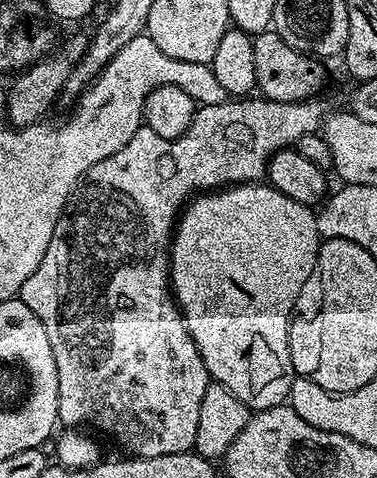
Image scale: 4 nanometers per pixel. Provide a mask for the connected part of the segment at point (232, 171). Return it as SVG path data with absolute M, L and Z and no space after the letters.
M248 95L242 99L228 99L217 103L216 105L199 105L196 108L191 126L187 128L183 134L177 139L161 139L161 135L157 135L157 131L141 127L133 135L133 139L129 139L129 143L125 143L125 147L121 147L121 151L113 151L113 155L109 155L107 159L101 159L101 163L97 163L93 167L89 167L89 171L83 176L83 180L75 187L75 192L72 193L67 201L67 206L63 209L63 214L59 217L57 227L53 231L53 239L49 239L49 247L45 247L45 255L41 259L41 263L37 263L37 271L33 271L33 275L29 275L29 279L25 279L25 283L19 288L18 300L25 303L25 307L29 307L29 311L33 311L37 315L37 319L41 319L41 323L45 327L45 335L49 335L49 347L53 347L53 359L57 363L57 387L59 388L59 421L62 424L67 424L67 427L87 427L83 425L92 425L95 429L100 429L107 437L112 437L121 448L124 449L124 454L132 457L156 457L157 455L177 455L178 453L189 453L194 450L195 440L197 439L197 415L201 412L201 399L205 396L205 387L212 384L211 377L207 374L205 363L201 359L201 351L197 351L197 343L193 343L193 335L189 335L189 327L183 318L183 312L175 303L175 295L171 292L171 238L175 231L177 218L181 210L186 206L187 202L192 200L196 195L202 195L208 191L218 191L224 187L230 187L236 183L259 183L267 176L267 164L271 162L271 156L281 149L294 146L297 139L301 139L310 133L319 133L321 126L328 116L329 109L319 102L319 99L308 99L306 101L268 101L262 95Z

